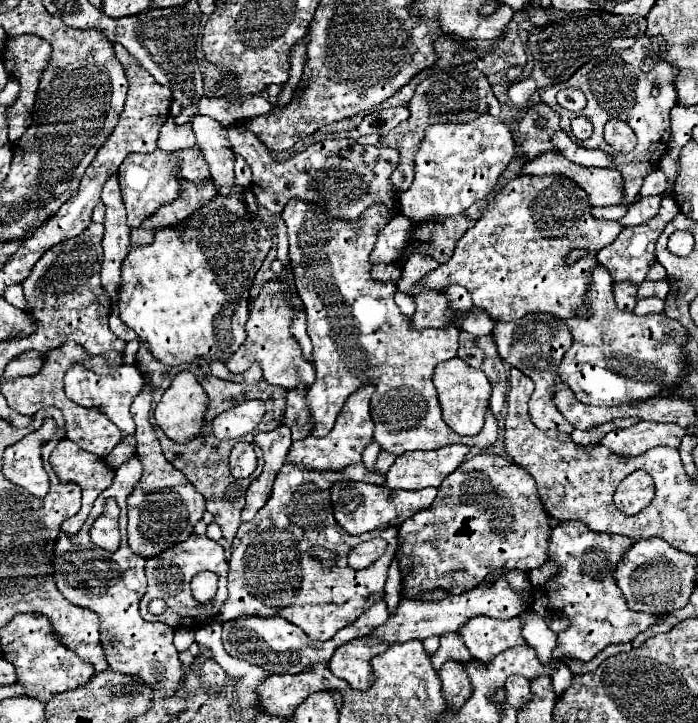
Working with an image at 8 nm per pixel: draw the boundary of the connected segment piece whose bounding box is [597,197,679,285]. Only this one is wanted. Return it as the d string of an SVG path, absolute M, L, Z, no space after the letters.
M663 197L661 201L661 209L659 213L655 215L655 219L649 219L647 223L641 223L641 225L635 225L635 227L625 227L617 239L603 247L601 251L597 251L597 257L601 261L601 265L605 265L613 277L613 283L619 285L623 281L629 281L633 285L639 285L641 281L645 281L647 273L649 273L649 267L657 261L655 259L655 241L657 237L663 233L665 225L679 213L679 205L675 203L675 199L669 199L669 197Z

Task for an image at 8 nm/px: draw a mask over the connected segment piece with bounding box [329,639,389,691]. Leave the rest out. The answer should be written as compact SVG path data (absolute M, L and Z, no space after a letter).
M353 639L333 653L329 661L329 669L333 675L345 679L353 689L367 689L373 683L373 673L369 661L383 653L389 645L381 641L363 641L363 639Z

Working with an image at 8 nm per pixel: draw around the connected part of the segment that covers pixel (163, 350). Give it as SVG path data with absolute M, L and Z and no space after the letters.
M237 155L231 195L215 195L183 225L155 231L149 245L131 247L121 263L119 317L165 365L189 363L197 355L225 361L245 341L249 289L273 245L269 225L247 209L243 189L249 185L251 167Z

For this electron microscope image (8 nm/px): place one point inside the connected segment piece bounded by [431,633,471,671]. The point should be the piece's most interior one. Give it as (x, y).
(451, 647)

